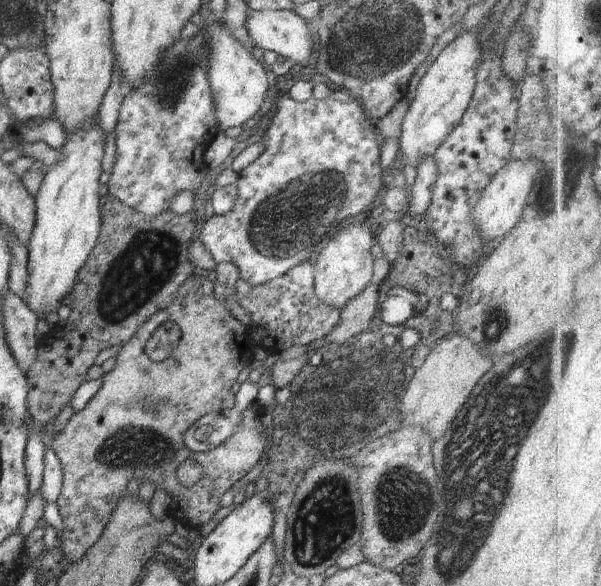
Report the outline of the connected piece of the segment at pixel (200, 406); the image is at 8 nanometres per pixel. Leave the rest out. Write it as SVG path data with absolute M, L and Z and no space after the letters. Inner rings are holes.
M194 273L189 277L178 288L173 304L151 315L130 340L126 340L116 357L115 368L103 374L103 383L98 392L81 411L73 414L62 432L55 436L52 448L61 462L63 472L62 491L56 501L64 526L60 548L70 566L79 562L102 537L115 505L128 494L129 484L123 483L121 478L125 478L125 482L127 478L140 478L139 481L142 477L148 478L157 488L166 490L170 498L178 503L179 508L187 510L189 506L197 506L199 512L209 510L207 514L215 514L220 509L219 502L223 494L231 490L235 482L253 471L255 464L261 460L261 454L268 441L261 425L261 409L257 405L242 411L242 427L217 448L204 453L194 453L184 445L184 432L199 420L199 417L219 408L234 408L236 398L231 392L232 382L245 366L245 360L253 358L253 354L243 354L252 346L249 327L244 327L229 313L224 305L225 300L215 299L213 286L205 273ZM165 321L177 323L182 335L172 355L162 363L156 363L146 355L146 342L149 333ZM187 458L194 458L202 466L205 475L193 486L195 492L193 487L187 490L177 479L177 467Z

